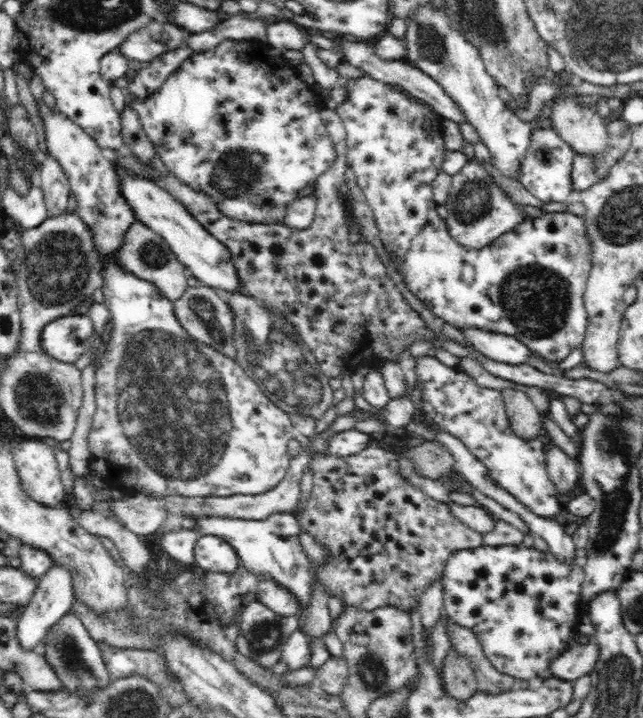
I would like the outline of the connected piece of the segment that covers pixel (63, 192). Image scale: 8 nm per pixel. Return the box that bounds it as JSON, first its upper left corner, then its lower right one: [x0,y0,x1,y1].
[38,155,71,217]

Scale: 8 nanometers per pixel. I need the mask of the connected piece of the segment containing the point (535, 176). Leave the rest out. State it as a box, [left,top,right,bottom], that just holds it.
[519,129,575,202]

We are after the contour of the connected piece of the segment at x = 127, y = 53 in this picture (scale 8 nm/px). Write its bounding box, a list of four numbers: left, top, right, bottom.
[117,21,190,63]

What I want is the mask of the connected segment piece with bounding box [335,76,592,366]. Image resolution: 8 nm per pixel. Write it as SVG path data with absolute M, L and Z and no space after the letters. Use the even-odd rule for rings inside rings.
M358 77L352 80L341 81L346 91L348 91L348 100L340 103L335 109L335 112L340 116L345 127L347 160L349 168L354 171L357 178L358 186L365 194L366 200L373 210L373 216L376 220L376 225L380 230L380 239L383 248L393 256L393 264L402 275L403 281L406 283L408 290L421 300L430 312L438 318L445 320L450 326L454 326L463 333L468 328L477 328L486 332L494 332L502 335L510 335L516 337L520 342L524 343L530 351L538 354L551 365L556 365L569 356L574 348L581 348L586 328L588 326L588 311L584 306L584 293L586 291L586 280L591 269L590 254L592 245L590 245L590 237L586 231L585 221L582 217L576 214L566 212L544 212L542 216L534 218L534 220L525 220L514 230L506 232L498 239L494 239L493 243L482 247L481 249L467 249L462 244L456 242L449 234L447 223L440 218L436 211L436 201L433 199L432 186L434 179L438 173L442 171L442 166L445 158L445 143L442 138L441 120L435 110L431 110L429 106L425 106L424 102L415 99L409 94L399 92L395 85L384 84L378 80L373 80L372 77Z

